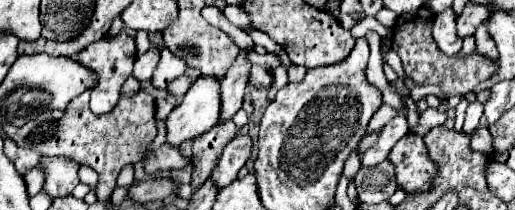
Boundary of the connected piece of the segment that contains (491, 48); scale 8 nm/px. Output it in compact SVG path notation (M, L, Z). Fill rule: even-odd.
M483 22L480 25L480 29L476 29L476 51L480 53L480 55L486 55L486 57L490 57L490 59L498 59L498 51L496 51L496 45L494 45L494 41L492 41L492 37L488 35L487 22Z

